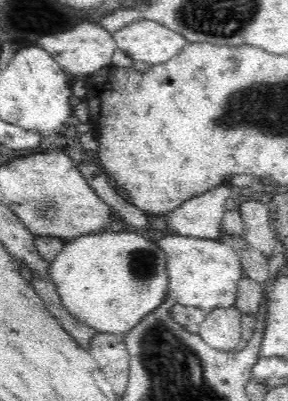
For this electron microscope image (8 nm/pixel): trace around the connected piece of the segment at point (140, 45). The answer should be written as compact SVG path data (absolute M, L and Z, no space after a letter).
M146 19L122 27L114 34L114 40L133 62L147 62L151 66L168 62L187 44L181 34Z

